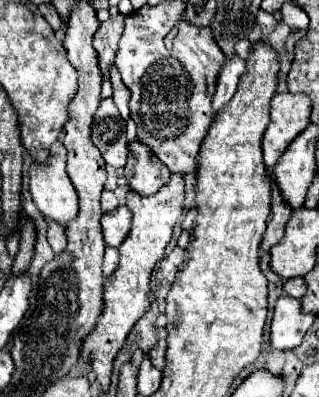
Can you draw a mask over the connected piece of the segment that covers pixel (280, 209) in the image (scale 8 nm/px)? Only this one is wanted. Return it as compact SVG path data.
M273 189L271 213L267 217L267 231L265 231L263 241L261 241L263 253L269 253L269 249L281 241L283 229L285 229L289 217L291 217L291 209L285 209L285 205L281 205L281 197L277 197L277 189Z

